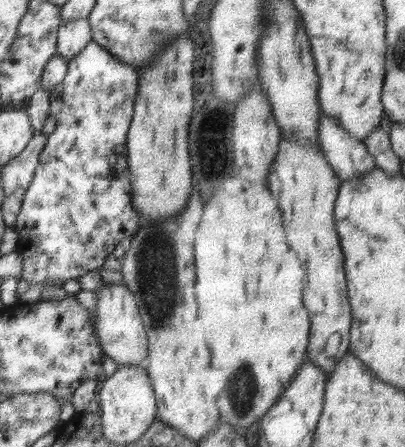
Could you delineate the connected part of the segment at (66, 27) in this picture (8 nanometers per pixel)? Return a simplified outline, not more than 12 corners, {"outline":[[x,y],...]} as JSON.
{"outline":[[88,18],[62,22],[56,53],[66,61],[92,40]]}

